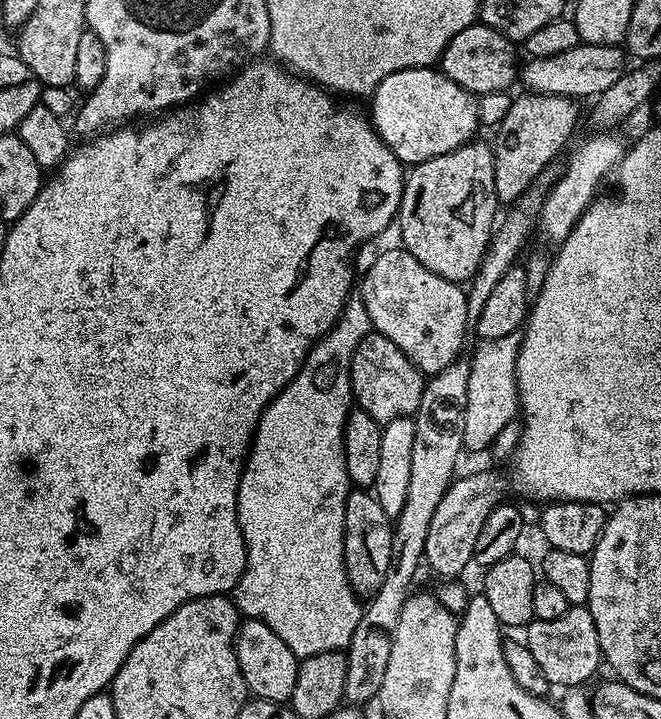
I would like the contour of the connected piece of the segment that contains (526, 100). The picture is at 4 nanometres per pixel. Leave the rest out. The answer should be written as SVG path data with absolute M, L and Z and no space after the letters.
M529 91L523 95L513 99L506 118L502 118L500 127L494 132L496 199L504 206L511 205L541 177L540 171L559 154L580 116L573 97Z

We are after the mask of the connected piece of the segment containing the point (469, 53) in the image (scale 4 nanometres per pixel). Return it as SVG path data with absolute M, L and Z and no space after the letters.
M477 22L450 38L446 50L439 58L438 68L446 74L446 78L458 82L458 86L462 86L475 97L507 92L513 87L511 84L515 85L518 80L516 48L517 45L498 34L498 30Z

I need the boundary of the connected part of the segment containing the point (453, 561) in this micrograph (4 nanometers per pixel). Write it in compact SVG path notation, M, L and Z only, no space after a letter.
M476 472L473 476L464 476L452 481L442 495L437 510L430 521L429 534L423 559L441 578L460 578L473 559L474 542L478 542L478 533L486 518L490 518L490 510L494 510L505 499L504 484L492 472Z

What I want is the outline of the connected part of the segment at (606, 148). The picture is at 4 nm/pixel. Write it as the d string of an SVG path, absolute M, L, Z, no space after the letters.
M600 130L589 140L584 140L568 156L568 161L564 164L564 173L549 187L547 195L544 197L544 208L540 212L539 227L544 227L544 232L553 242L564 240L574 230L578 218L592 205L592 201L597 199L601 191L600 183L604 176L608 176L617 171L620 166L620 159L626 151L626 144L623 144L613 133L608 130Z

